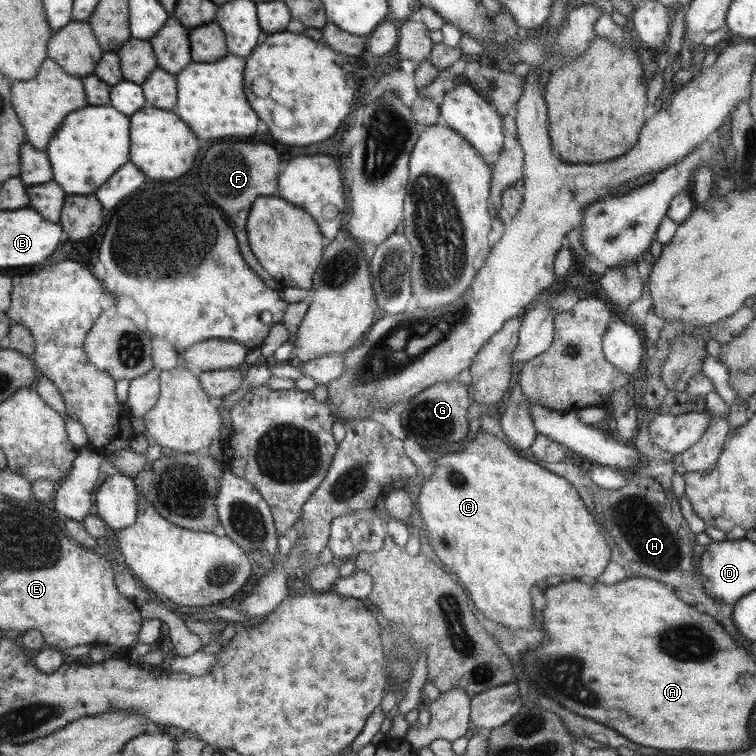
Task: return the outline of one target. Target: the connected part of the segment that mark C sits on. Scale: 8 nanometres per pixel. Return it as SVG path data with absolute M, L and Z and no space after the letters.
M485 431L476 434L475 438L468 442L461 450L454 452L446 452L435 461L435 468L431 472L431 479L427 479L419 487L419 494L417 496L417 510L419 510L419 518L423 522L423 534L425 540L431 547L433 554L437 556L439 562L449 571L455 574L456 579L460 580L463 588L467 589L467 594L470 595L471 602L477 611L481 611L489 620L496 622L503 626L510 626L513 628L529 628L531 626L531 600L529 600L529 586L535 586L535 582L529 580L541 580L547 576L599 576L603 572L609 560L609 546L603 542L603 536L599 536L599 528L593 522L591 514L585 510L585 506L581 504L577 492L571 488L571 483L551 471L543 470L541 466L531 464L529 460L519 458L509 446L505 446L501 440L497 440L491 434L485 434Z

